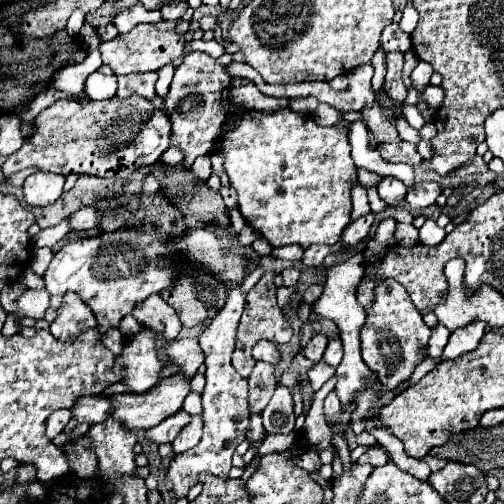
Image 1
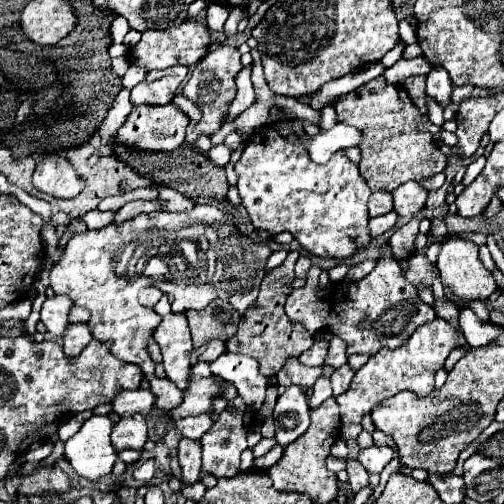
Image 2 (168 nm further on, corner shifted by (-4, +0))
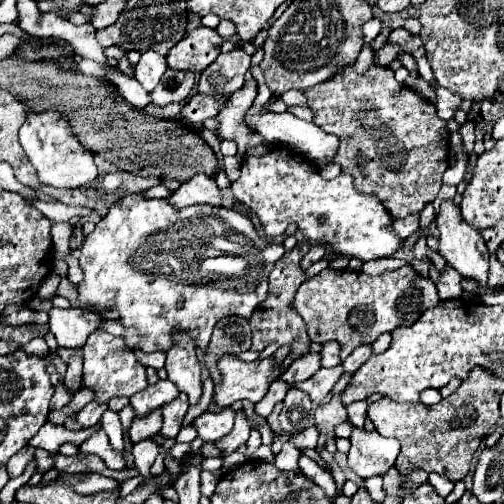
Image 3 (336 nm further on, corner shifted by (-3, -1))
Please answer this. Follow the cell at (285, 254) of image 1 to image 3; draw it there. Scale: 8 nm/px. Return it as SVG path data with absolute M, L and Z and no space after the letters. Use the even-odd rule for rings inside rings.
M402 266L380 276L326 268L298 288L294 308L304 318L310 340L318 344L336 340L342 348L340 358L346 360L354 348L360 344L372 344L382 332L392 332L398 326L412 326L424 310L434 308L438 302L436 284L430 278L420 276L412 266ZM370 314L374 314L372 326Z

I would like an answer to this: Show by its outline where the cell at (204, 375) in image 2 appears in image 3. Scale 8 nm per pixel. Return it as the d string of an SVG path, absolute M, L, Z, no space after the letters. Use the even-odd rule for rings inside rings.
M224 356L218 362L218 370L224 380L214 386L214 398L220 408L232 406L238 400L260 402L268 392L268 386L280 378L282 364L276 364L272 356L256 362L242 362L236 356Z

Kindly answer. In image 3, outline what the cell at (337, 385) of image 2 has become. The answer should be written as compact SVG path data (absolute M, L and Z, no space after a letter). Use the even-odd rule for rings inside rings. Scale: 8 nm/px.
M362 344L360 348L356 348L356 350L342 362L344 372L346 372L346 374L356 372L356 370L358 370L370 356L372 356L372 346L370 346L370 344Z

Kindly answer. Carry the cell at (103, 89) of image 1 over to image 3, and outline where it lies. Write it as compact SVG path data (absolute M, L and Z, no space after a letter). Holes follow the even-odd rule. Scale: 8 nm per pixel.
M148 50L148 52L142 54L142 58L140 58L138 66L136 66L134 78L136 78L148 92L152 92L152 90L158 86L158 82L160 82L160 78L164 76L166 70L168 70L166 58L160 56L160 54L156 54L154 50Z

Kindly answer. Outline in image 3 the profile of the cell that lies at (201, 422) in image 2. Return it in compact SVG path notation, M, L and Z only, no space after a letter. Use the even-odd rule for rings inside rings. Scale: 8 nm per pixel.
M224 408L222 412L204 412L194 420L198 436L204 442L216 442L232 432L236 412L232 408Z

